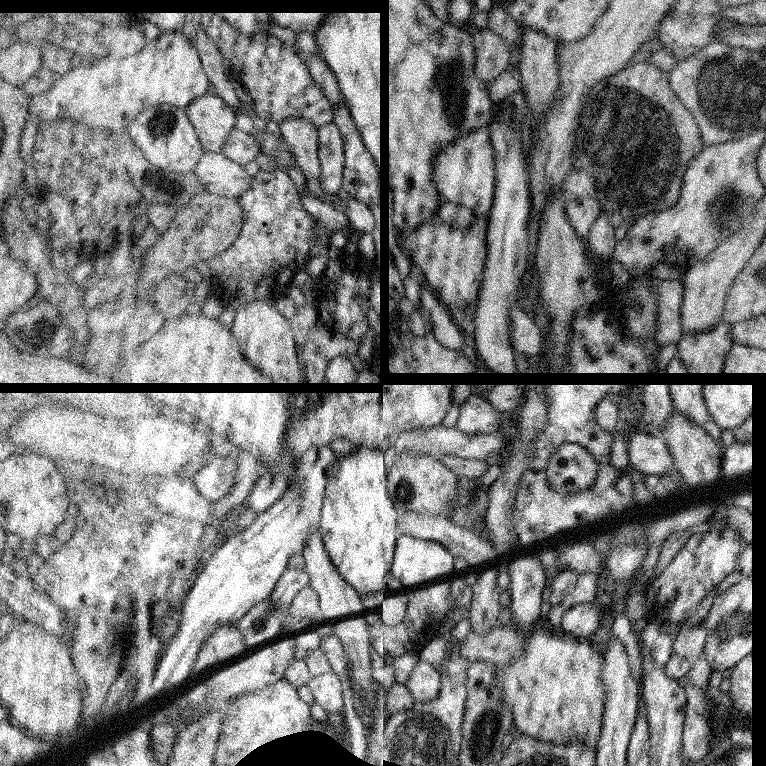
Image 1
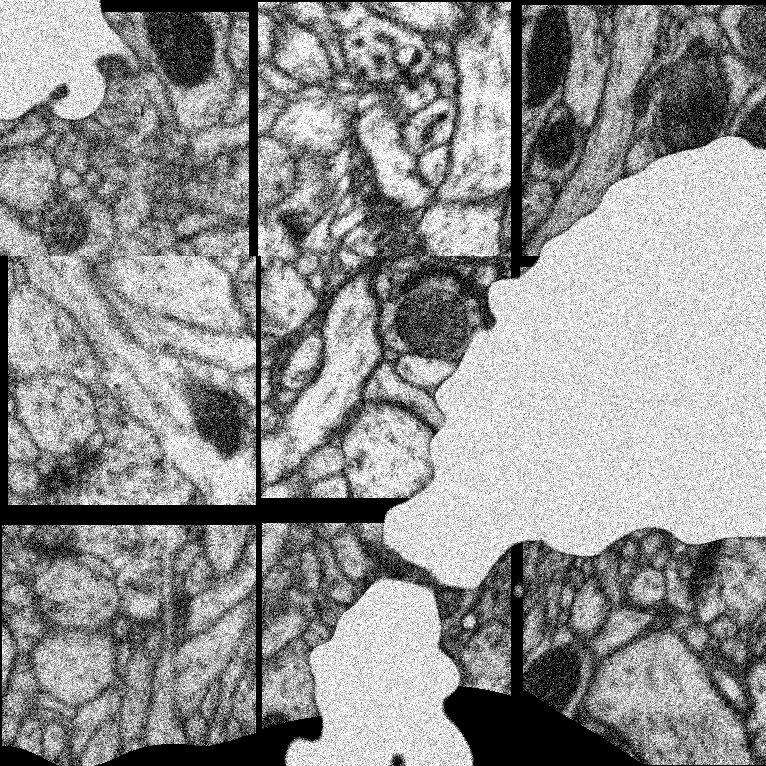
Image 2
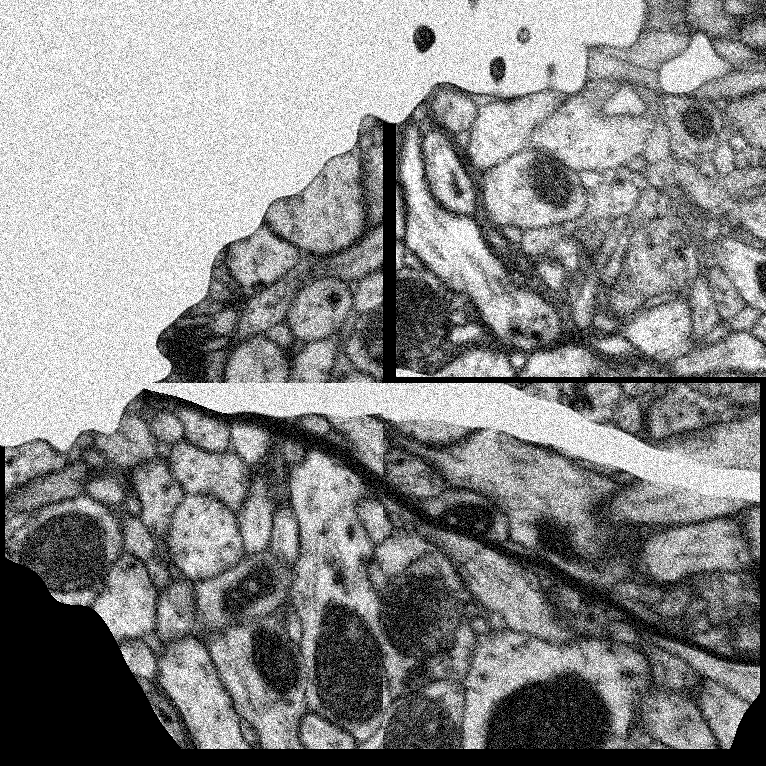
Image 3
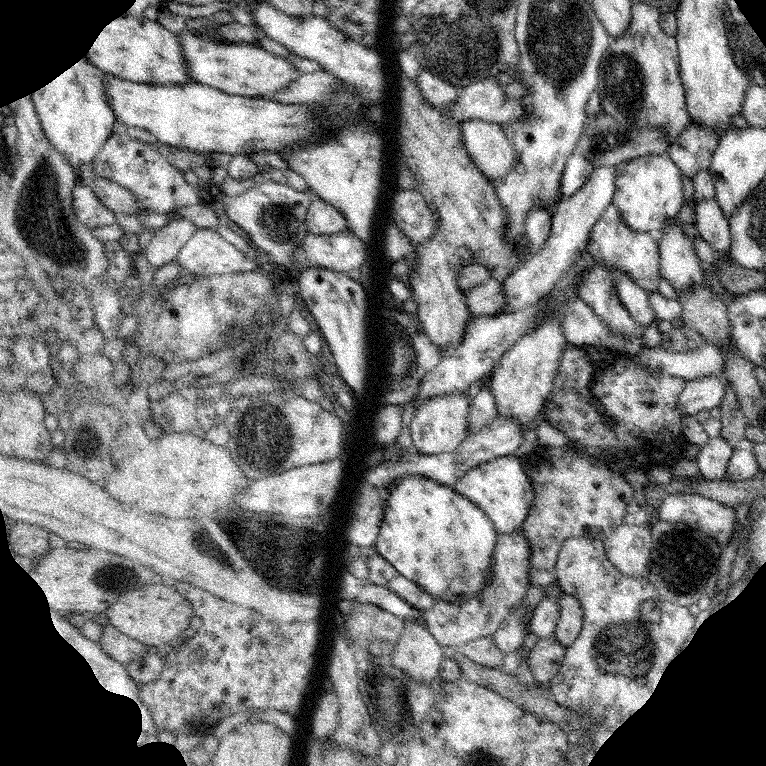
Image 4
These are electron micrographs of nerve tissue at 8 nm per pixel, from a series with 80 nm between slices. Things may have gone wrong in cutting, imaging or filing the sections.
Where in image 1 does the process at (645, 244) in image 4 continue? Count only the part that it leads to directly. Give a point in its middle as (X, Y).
(704, 356)

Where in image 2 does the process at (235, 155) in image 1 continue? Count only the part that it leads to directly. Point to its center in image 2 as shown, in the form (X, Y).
(303, 59)

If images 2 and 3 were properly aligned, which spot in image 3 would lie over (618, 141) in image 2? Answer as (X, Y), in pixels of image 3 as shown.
(445, 540)

